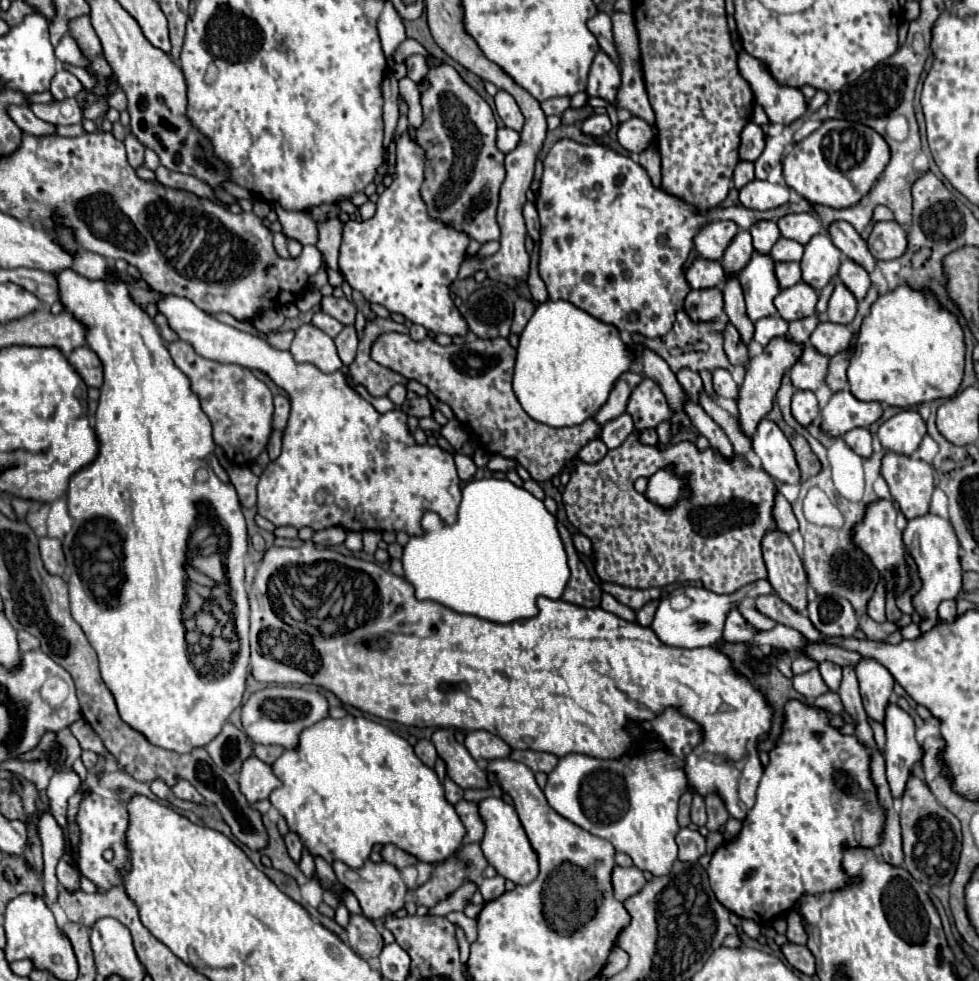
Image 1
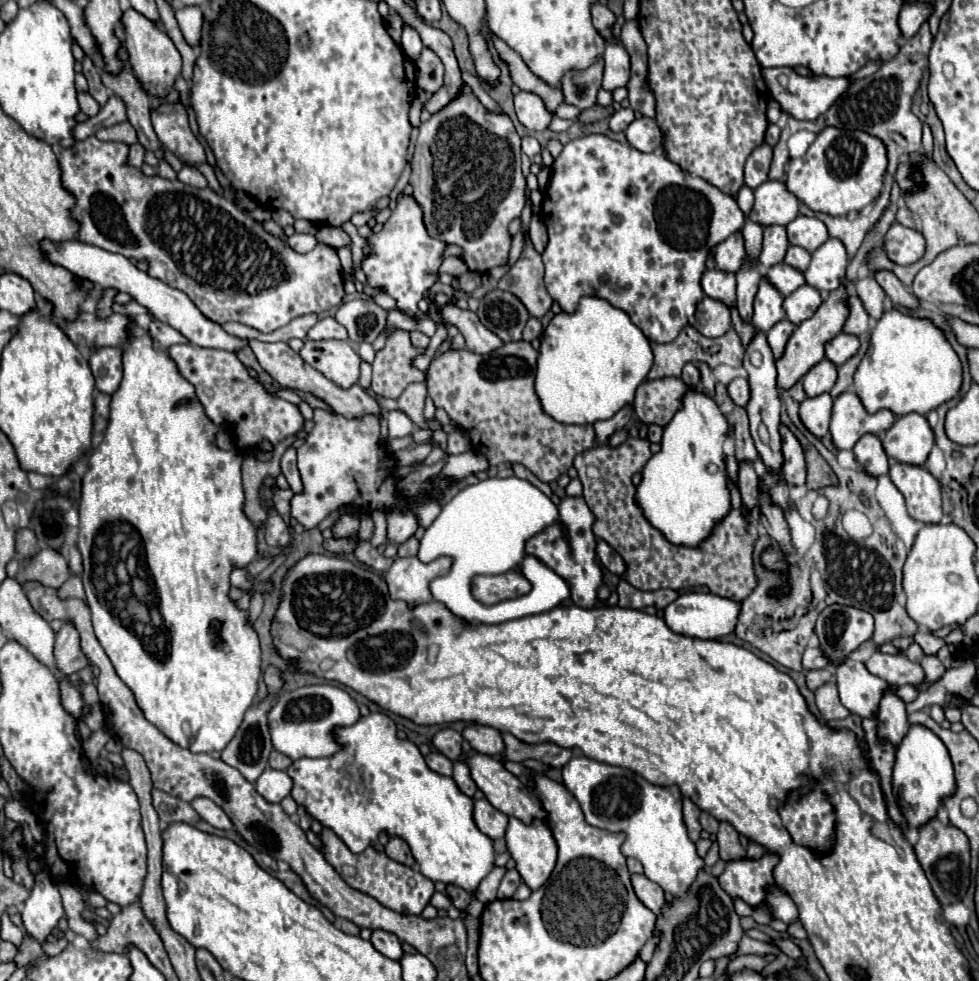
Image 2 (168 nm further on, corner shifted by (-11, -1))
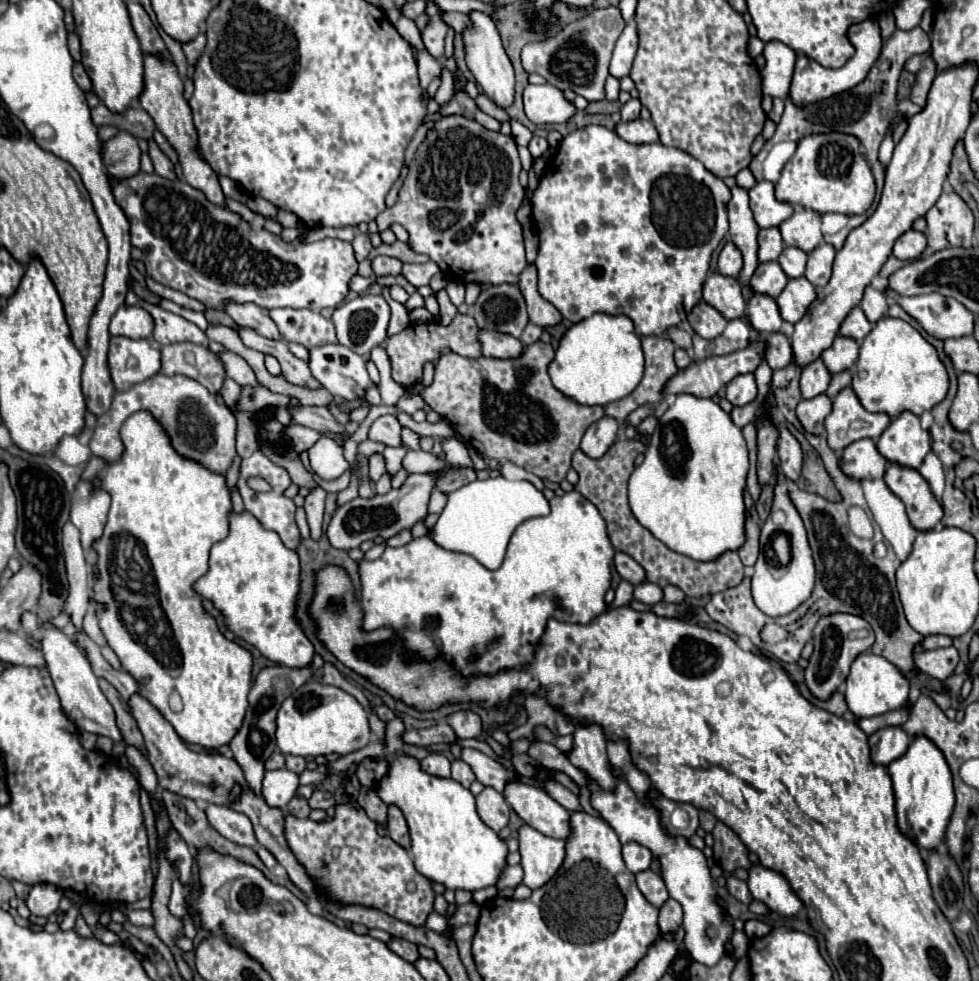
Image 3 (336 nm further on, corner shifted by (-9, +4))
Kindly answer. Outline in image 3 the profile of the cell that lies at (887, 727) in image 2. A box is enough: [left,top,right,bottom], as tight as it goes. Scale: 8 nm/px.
[868,727,910,767]

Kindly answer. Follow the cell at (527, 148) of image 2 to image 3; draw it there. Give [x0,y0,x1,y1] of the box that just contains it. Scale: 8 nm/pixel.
[528,137,548,157]

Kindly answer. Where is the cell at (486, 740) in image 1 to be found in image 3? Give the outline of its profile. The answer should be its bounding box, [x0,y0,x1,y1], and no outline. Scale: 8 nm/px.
[446,711,482,737]

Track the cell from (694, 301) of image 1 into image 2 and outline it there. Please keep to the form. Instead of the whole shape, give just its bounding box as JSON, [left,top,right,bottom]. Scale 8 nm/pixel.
[696,296,730,338]

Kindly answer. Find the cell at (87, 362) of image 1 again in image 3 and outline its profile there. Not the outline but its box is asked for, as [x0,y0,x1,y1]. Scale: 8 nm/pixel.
[108,336,162,391]

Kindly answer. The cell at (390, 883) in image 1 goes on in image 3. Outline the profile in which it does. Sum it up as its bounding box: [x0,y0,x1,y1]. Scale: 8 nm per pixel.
[284,803,434,927]

